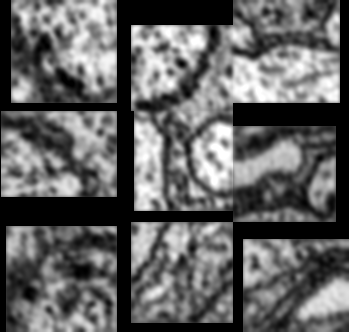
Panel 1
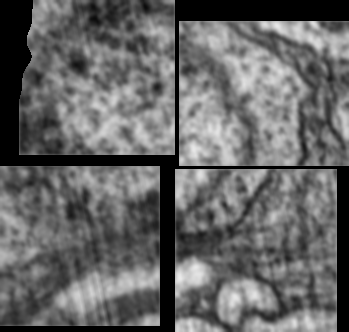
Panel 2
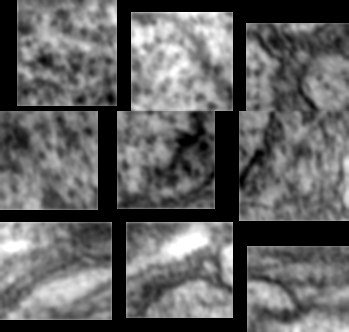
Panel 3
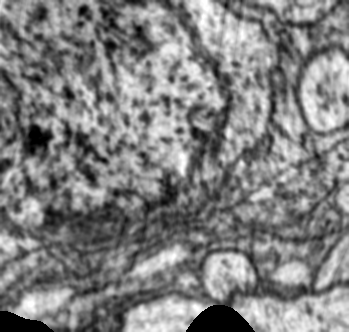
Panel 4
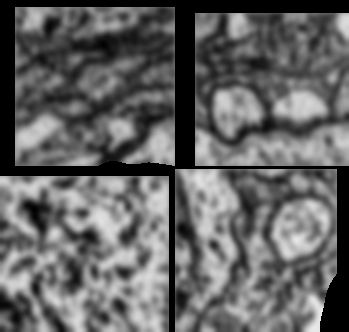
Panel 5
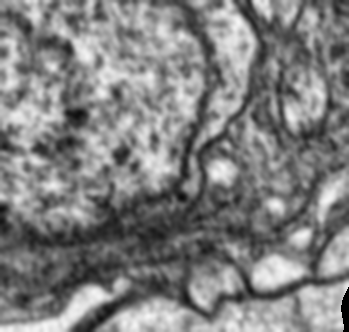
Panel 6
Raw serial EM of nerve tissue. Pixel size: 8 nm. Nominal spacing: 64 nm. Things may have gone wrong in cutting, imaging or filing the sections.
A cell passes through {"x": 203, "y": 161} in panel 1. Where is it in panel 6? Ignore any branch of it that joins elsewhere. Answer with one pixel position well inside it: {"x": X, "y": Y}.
{"x": 304, "y": 97}

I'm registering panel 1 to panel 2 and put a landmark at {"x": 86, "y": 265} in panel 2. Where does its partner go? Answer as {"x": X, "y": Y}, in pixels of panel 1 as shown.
{"x": 323, "y": 281}

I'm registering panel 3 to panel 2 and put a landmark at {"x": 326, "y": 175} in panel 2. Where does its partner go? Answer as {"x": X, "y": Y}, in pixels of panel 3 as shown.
{"x": 316, "y": 140}

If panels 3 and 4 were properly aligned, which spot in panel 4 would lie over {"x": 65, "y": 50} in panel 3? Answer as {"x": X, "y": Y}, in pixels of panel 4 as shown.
{"x": 44, "y": 47}

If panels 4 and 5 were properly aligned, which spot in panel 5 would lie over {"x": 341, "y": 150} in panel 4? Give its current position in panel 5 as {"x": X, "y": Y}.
{"x": 304, "y": 277}

